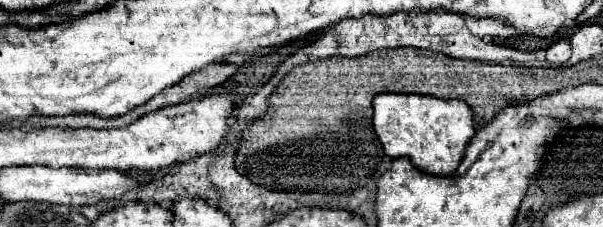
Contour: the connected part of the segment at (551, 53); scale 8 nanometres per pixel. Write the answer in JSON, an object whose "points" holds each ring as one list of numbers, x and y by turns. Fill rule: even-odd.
{"points":[[559,40,547,48,547,60,553,64,565,64,571,58,571,44,567,40]]}

